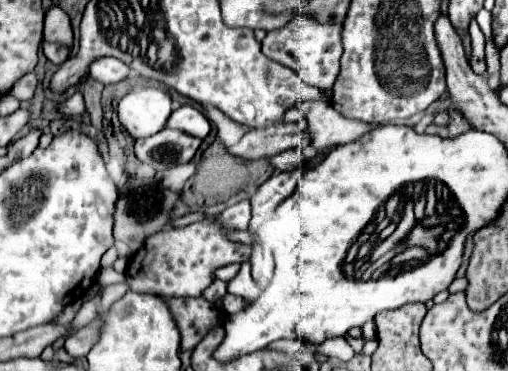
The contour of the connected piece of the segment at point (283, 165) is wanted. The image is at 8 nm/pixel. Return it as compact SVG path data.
M284 150L280 154L270 156L268 160L270 160L270 164L272 164L272 168L276 172L282 172L282 170L296 170L296 168L300 168L300 164L304 162L304 156L302 156L300 150Z

